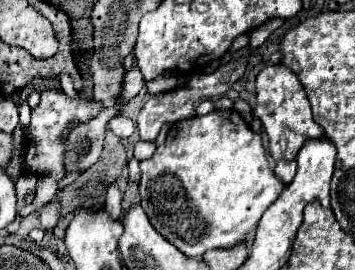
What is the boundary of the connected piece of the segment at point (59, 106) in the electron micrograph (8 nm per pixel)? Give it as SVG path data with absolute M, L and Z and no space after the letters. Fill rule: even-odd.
M43 90L41 100L37 108L31 110L31 122L29 126L23 126L23 164L25 170L37 178L51 176L57 182L61 182L67 176L63 158L65 158L65 146L69 142L69 132L75 126L81 126L93 118L99 116L103 110L101 102L95 98L87 98L83 92L77 92L75 96L67 96L63 90Z

